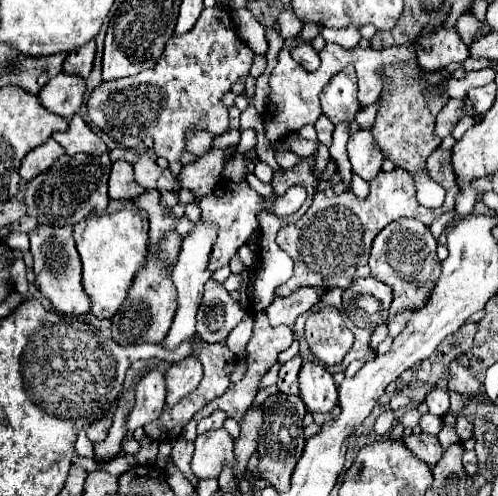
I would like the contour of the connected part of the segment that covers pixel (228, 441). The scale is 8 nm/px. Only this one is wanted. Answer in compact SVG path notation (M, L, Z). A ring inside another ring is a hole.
M214 430L200 434L194 442L194 460L192 472L196 478L218 478L224 466L236 470L236 454L234 454L234 438L224 430Z

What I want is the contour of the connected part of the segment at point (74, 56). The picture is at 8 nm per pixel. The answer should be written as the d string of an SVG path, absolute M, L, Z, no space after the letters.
M94 40L82 44L78 50L70 52L66 56L66 60L64 60L64 72L76 74L76 76L82 76L82 78L88 78L88 74L92 70L94 54L96 54L96 42Z

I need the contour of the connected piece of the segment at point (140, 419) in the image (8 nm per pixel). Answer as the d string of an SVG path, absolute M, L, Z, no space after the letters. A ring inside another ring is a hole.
M158 370L146 372L136 384L136 404L126 418L128 432L134 434L136 428L154 422L162 414L164 398L166 398L166 388L164 388L162 372Z

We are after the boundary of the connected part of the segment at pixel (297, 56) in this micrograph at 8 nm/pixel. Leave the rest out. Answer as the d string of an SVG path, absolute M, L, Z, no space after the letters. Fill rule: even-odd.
M308 42L296 44L296 46L292 48L292 56L294 56L294 60L296 60L298 64L302 64L302 68L308 70L308 72L318 70L318 66L320 66L318 52L316 52Z

